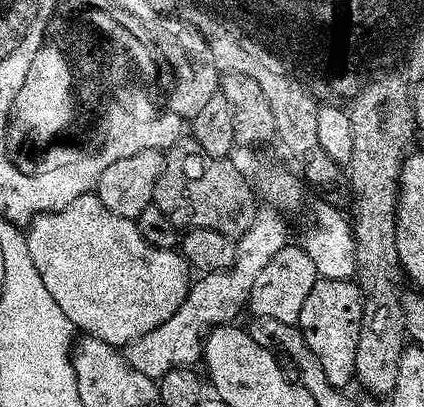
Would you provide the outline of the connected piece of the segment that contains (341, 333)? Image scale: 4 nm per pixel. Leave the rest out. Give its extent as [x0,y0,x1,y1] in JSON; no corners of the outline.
[298,279,362,390]

